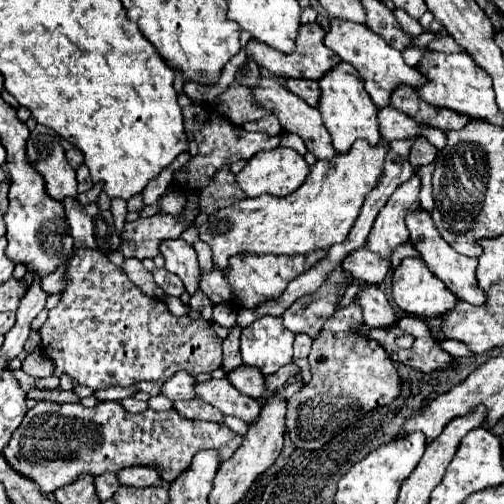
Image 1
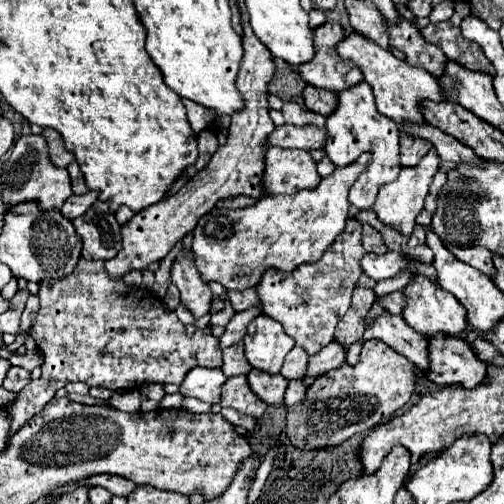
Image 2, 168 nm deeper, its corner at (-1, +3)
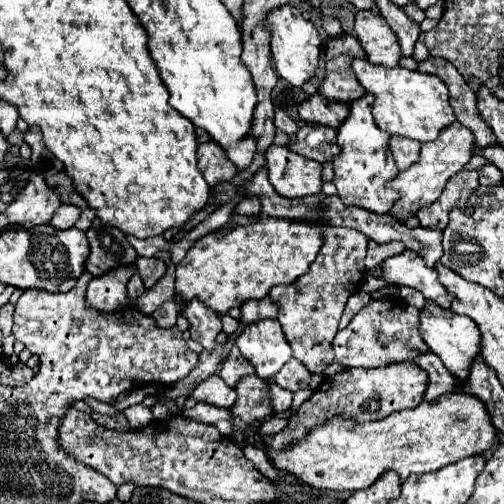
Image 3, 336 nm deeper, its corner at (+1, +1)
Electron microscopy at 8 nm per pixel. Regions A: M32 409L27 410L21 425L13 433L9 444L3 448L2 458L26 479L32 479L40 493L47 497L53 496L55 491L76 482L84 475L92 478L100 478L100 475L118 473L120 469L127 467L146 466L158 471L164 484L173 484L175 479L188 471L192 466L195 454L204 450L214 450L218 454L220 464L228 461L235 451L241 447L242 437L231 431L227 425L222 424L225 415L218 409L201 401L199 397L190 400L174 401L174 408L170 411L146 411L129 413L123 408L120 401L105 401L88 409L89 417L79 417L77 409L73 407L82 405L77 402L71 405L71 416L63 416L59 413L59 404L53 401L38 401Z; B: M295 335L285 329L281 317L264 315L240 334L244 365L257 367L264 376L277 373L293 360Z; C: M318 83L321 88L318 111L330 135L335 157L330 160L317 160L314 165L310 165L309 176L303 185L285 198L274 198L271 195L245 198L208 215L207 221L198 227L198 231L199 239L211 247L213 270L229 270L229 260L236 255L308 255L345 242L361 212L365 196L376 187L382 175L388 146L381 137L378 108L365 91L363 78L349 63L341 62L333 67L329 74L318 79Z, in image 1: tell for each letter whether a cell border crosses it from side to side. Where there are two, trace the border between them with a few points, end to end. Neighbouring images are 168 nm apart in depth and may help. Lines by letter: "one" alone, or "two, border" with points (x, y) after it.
A: two, border (173, 408), (187, 418), (210, 420), (221, 424)
B: one
C: two, border (381, 139), (374, 146), (364, 139), (358, 139), (346, 153), (336, 154)

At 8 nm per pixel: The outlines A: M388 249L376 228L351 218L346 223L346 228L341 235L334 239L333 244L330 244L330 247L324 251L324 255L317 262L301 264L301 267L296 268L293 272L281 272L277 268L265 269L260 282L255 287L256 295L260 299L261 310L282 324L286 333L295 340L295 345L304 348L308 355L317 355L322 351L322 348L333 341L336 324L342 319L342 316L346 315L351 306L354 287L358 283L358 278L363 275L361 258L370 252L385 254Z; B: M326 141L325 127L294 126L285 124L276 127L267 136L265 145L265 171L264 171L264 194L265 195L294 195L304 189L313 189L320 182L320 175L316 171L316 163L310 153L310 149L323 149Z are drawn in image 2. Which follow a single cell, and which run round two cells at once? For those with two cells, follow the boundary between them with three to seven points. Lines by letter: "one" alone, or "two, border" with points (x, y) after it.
A: two, border (363, 223), (360, 240), (362, 247), (367, 252)
B: two, border (267, 147), (275, 145), (285, 148), (305, 149), (307, 151)

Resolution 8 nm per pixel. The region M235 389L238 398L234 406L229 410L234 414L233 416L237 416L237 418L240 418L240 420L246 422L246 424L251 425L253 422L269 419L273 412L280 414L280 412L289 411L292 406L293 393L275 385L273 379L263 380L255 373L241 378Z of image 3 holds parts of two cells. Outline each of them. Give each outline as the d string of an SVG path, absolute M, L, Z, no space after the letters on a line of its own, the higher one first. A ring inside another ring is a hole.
M254 373L252 375L244 376L241 378L235 389L238 398L234 406L229 409L230 412L234 414L233 416L237 416L237 418L240 418L240 420L250 425L253 422L263 421L271 417L273 414L273 407L270 399L269 380L263 380Z
M273 379L269 380L270 399L273 407L273 412L280 414L289 411L292 406L293 393L289 392L278 385L275 385Z

